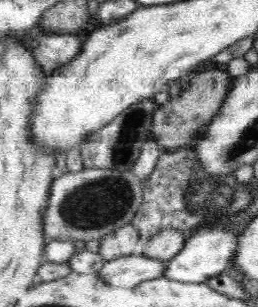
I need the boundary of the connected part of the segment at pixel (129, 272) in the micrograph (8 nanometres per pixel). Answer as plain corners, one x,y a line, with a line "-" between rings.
130,254
107,262
98,271
98,276
112,286
133,288
136,284
163,277
165,263
146,255

